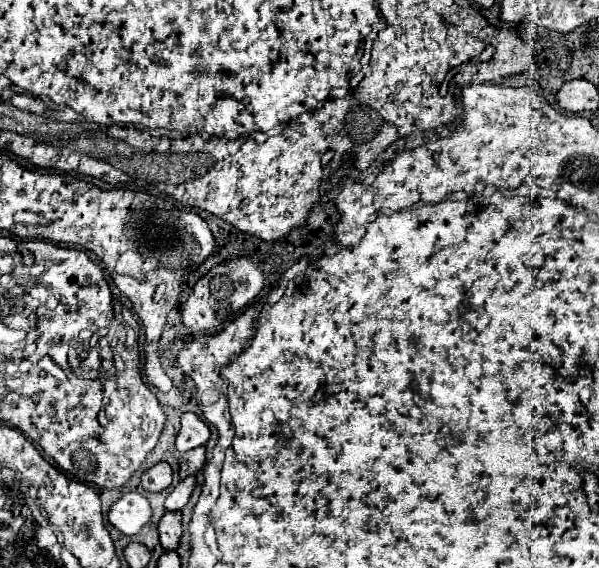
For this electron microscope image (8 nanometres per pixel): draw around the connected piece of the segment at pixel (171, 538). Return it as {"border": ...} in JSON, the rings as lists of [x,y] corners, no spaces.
{"border":[[[178,510],[166,512],[158,522],[158,532],[160,532],[160,544],[164,546],[164,550],[176,550],[182,536],[182,514]]]}

